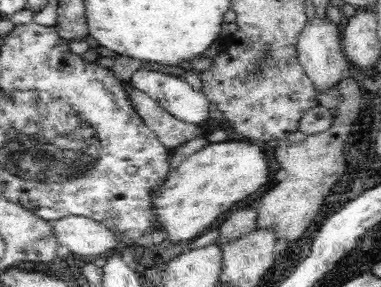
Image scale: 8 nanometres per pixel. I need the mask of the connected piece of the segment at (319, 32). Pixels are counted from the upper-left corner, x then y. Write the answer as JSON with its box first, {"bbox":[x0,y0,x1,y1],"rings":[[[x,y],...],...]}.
{"bbox":[297,19,348,93],"rings":[[[312,19],[310,23],[301,29],[297,41],[297,54],[300,64],[304,67],[304,72],[311,78],[315,85],[316,93],[324,93],[340,83],[344,77],[344,71],[348,68],[348,59],[344,56],[341,44],[341,31],[334,23],[328,19]]]}

